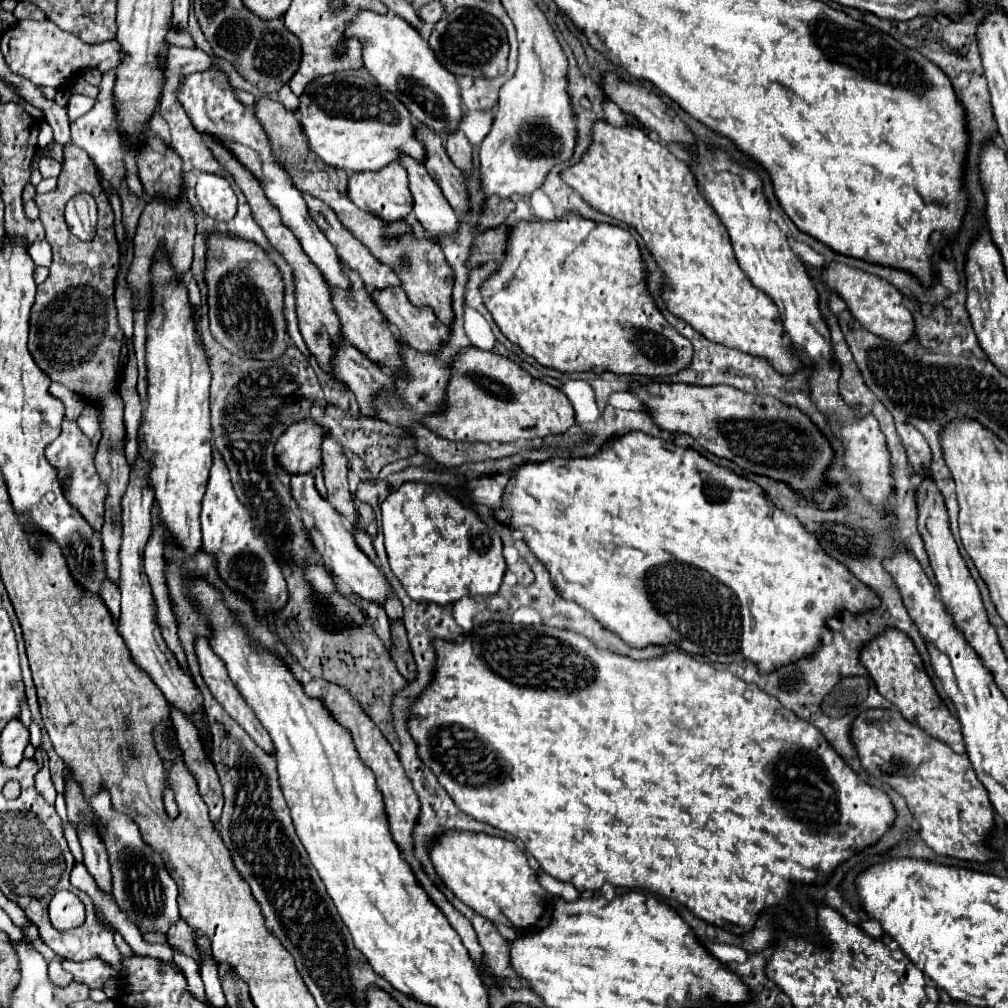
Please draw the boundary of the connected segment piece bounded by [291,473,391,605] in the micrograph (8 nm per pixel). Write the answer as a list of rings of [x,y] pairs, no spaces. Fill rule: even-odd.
[[[305,473],[305,475],[293,475],[291,477],[291,495],[295,497],[297,505],[303,507],[315,523],[315,533],[323,539],[323,561],[325,565],[331,569],[331,573],[339,579],[339,583],[347,589],[351,589],[355,595],[359,595],[363,601],[371,601],[371,603],[379,603],[385,605],[385,601],[391,597],[391,585],[389,579],[385,577],[385,573],[357,547],[351,531],[343,525],[341,515],[317,493],[315,483],[313,483],[313,475]]]

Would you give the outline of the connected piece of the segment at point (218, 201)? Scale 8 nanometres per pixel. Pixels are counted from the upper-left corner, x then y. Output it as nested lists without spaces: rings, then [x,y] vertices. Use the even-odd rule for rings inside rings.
[[[201,173],[197,179],[197,199],[203,211],[217,221],[231,221],[237,211],[237,197],[225,177]]]

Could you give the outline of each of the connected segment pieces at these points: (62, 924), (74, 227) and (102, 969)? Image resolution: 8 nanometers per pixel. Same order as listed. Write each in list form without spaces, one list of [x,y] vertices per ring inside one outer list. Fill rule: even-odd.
[[[57,891],[49,903],[49,917],[55,929],[67,931],[77,927],[85,919],[83,903],[71,891]]]
[[[89,193],[69,199],[65,207],[65,221],[69,231],[81,241],[91,241],[97,227],[97,205]]]
[[[64,959],[61,962],[69,973],[73,973],[75,981],[81,981],[85,985],[89,985],[91,989],[101,989],[105,981],[109,979],[121,979],[109,965],[105,965],[101,959],[91,959],[91,961],[83,961],[76,963]]]

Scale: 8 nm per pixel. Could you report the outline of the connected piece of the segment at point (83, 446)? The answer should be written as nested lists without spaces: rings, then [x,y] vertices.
[[[63,419],[59,437],[49,443],[45,453],[49,455],[49,463],[57,469],[57,475],[59,475],[59,481],[61,481],[61,489],[63,489],[65,499],[69,499],[69,505],[73,505],[89,521],[89,525],[95,529],[95,533],[99,533],[101,521],[103,521],[103,513],[105,513],[107,489],[105,489],[105,483],[101,481],[101,477],[99,477],[99,473],[97,473],[97,469],[93,465],[93,457],[97,453],[97,445],[93,445],[83,435],[83,431],[79,429],[77,421]]]

